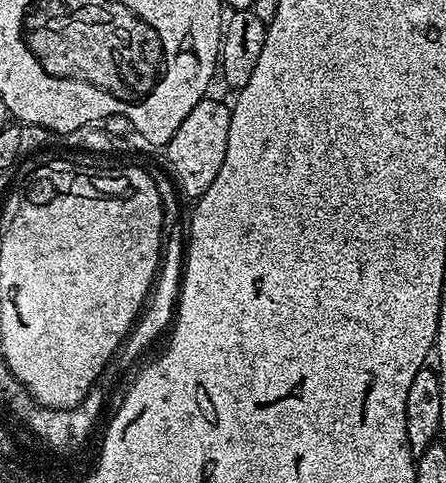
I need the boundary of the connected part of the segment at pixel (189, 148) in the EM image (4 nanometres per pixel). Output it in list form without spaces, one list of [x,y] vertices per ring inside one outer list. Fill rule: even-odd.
[[[207,98],[192,106],[188,118],[180,122],[180,130],[172,134],[172,138],[164,145],[166,160],[182,187],[182,192],[191,198],[203,196],[212,186],[216,174],[220,174],[220,166],[224,166],[224,154],[228,150],[228,126],[230,125],[231,105],[222,100]]]

